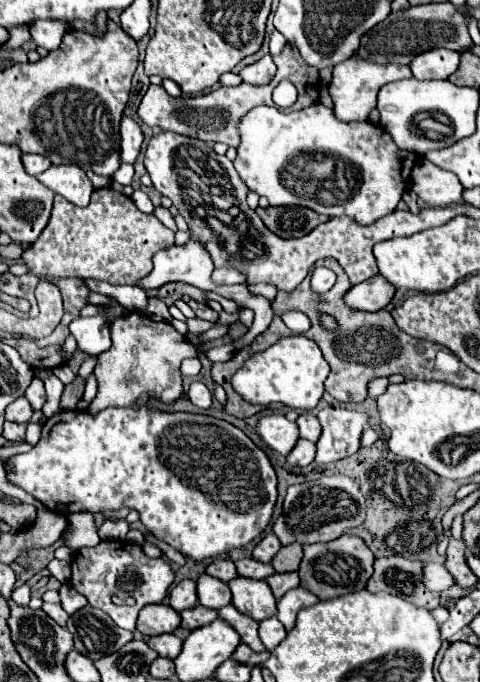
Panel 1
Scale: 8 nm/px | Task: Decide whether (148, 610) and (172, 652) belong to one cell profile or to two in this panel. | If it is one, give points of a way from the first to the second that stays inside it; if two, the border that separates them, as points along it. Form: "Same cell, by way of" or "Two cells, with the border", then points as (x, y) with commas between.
Two cells, with the border (146, 639), (157, 635), (173, 633)

